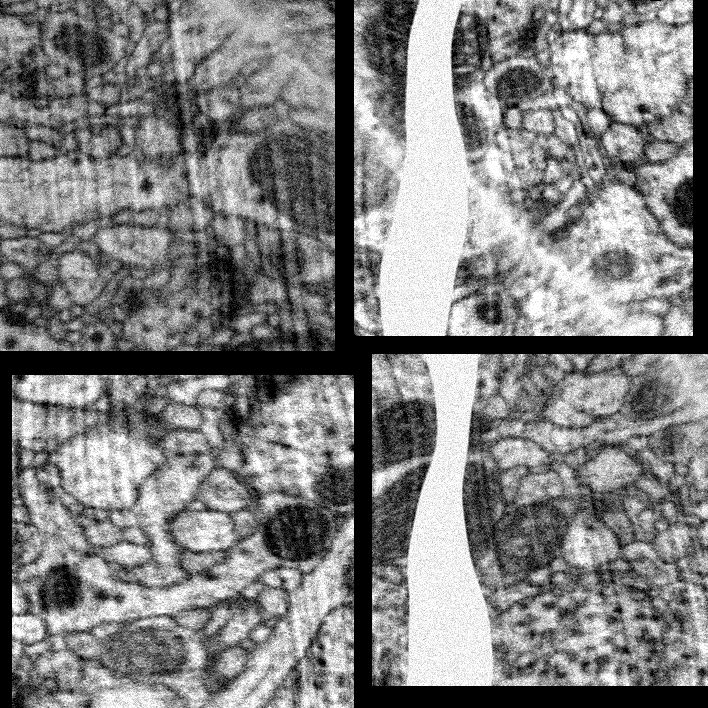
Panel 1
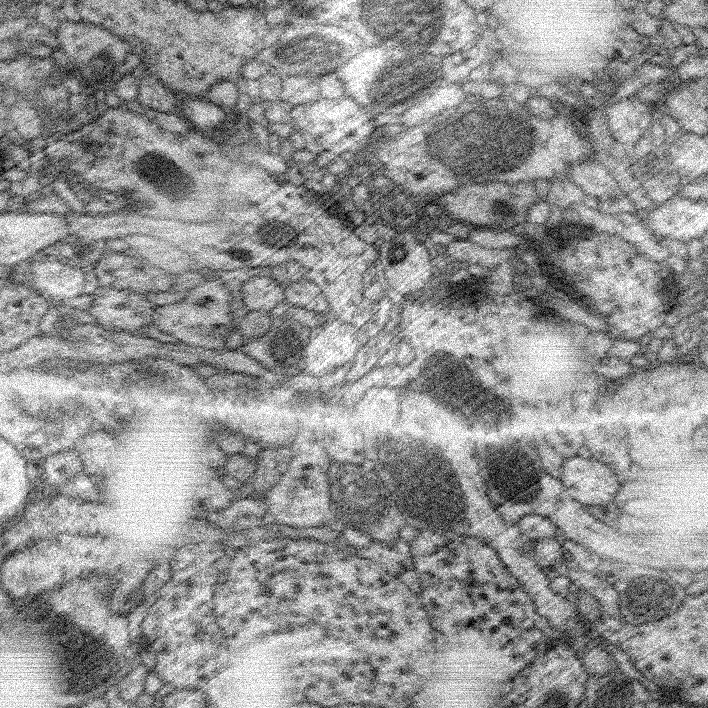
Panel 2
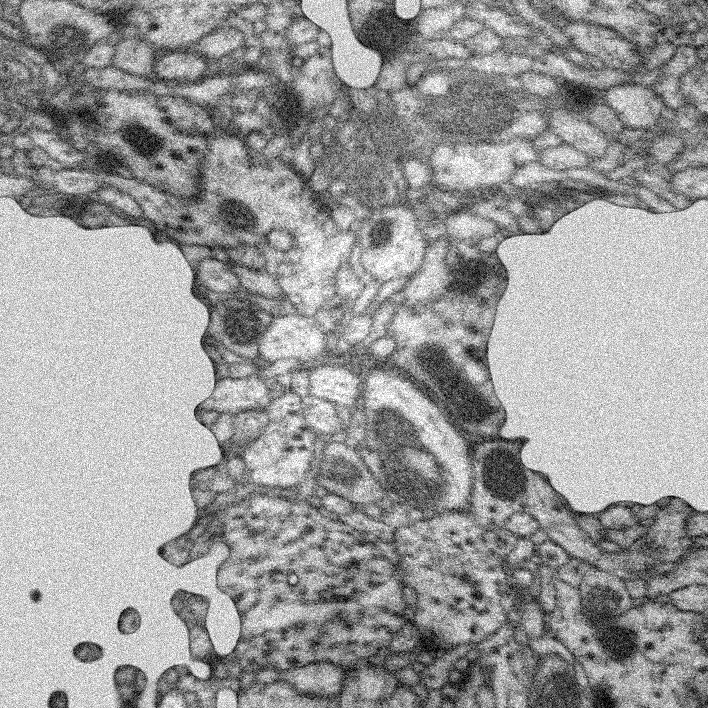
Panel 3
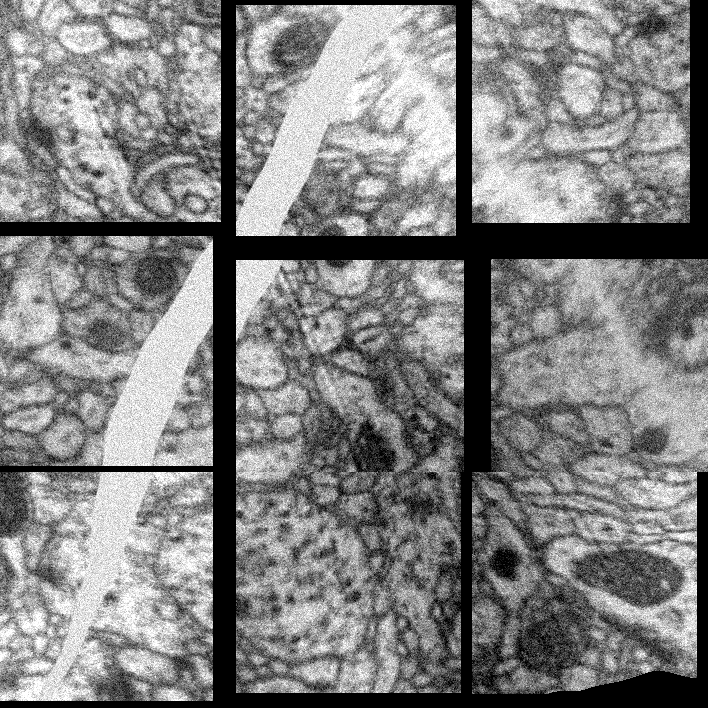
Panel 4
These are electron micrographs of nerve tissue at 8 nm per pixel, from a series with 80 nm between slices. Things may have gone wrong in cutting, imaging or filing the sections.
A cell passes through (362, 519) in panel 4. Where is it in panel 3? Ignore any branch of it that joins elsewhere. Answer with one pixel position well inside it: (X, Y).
(375, 531)

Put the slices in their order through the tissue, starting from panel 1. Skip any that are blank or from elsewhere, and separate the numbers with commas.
1, 2, 3, 4

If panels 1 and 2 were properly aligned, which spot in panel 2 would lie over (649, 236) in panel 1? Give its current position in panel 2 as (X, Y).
(233, 208)

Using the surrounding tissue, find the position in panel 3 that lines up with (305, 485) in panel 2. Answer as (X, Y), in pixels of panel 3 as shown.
(282, 447)

